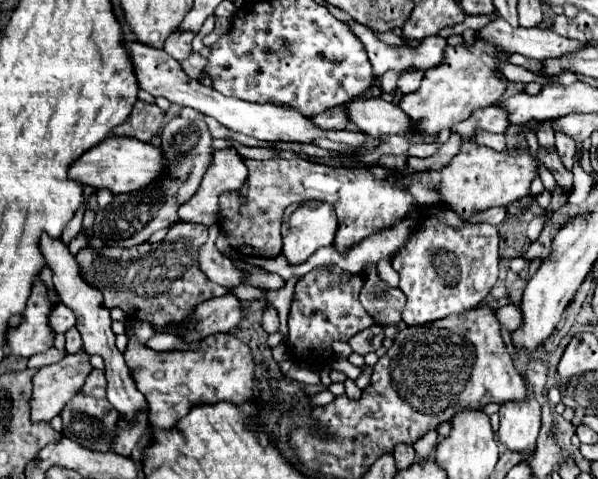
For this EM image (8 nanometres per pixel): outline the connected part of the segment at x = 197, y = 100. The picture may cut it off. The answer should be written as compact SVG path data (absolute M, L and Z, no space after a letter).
M124 41L124 47L128 49L130 57L132 57L132 65L134 65L134 73L138 77L138 87L152 93L154 97L166 97L170 103L178 103L178 105L186 105L192 107L204 115L214 117L216 121L220 121L224 127L236 131L236 133L244 133L262 141L300 141L300 143L314 143L322 149L332 149L332 151L350 151L350 149L360 149L360 147L374 147L378 145L376 137L370 137L362 131L352 133L352 131L322 131L314 125L310 125L310 121L300 115L298 111L290 111L290 109L278 109L276 105L260 105L260 103L248 103L248 101L238 101L234 97L226 97L222 93L218 93L212 87L204 87L202 83L198 83L196 79L188 77L184 73L184 69L180 67L178 61L174 61L164 49L154 49L142 43L134 43L134 41Z

